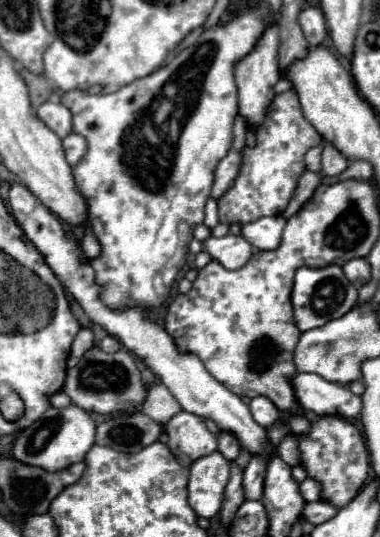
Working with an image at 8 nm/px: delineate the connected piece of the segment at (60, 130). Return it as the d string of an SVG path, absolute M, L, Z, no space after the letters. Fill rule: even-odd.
M46 101L36 109L36 115L60 137L64 139L72 131L72 115L62 103Z

